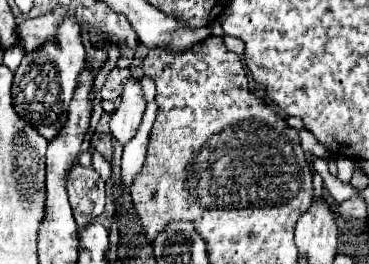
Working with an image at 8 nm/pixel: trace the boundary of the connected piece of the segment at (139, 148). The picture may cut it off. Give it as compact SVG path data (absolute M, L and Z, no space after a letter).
M149 102L143 114L143 122L135 134L135 138L125 146L123 150L123 162L121 162L121 184L123 190L129 192L133 186L135 176L141 172L143 162L145 162L145 152L147 152L147 142L149 142L149 132L151 126L155 122L155 114L157 114L157 104Z

